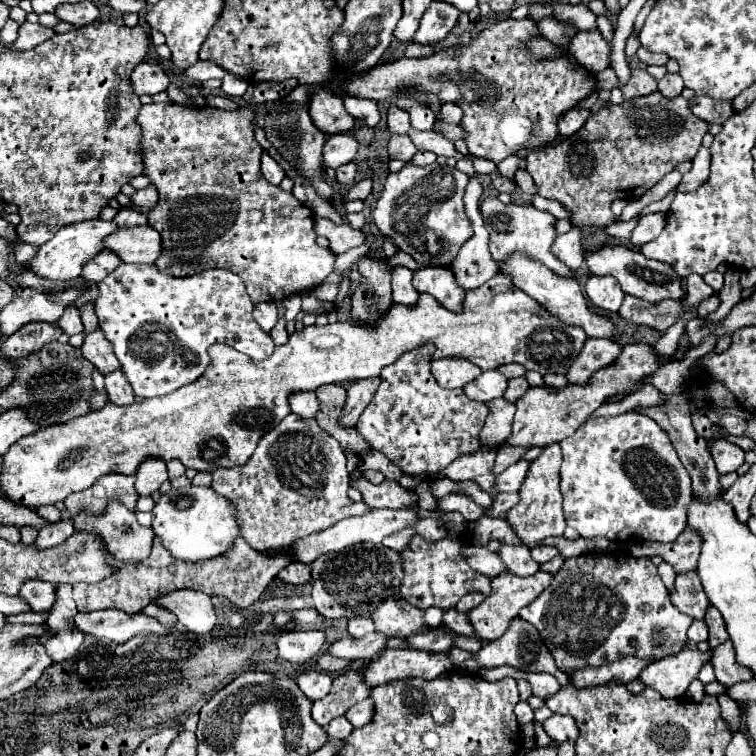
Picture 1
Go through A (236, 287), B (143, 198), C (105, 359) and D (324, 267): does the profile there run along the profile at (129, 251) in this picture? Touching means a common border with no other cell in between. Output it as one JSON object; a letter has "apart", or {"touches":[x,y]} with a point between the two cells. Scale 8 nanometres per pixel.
{"A":{"touches":[137,263]},"B":"apart","C":"apart","D":{"touches":[160,240]}}

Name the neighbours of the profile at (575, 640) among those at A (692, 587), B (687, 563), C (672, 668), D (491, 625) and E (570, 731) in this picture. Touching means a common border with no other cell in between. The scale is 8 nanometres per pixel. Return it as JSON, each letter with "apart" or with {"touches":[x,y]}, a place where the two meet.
{"A":{"touches":[678,609]},"B":{"touches":[636,556]},"C":{"touches":[666,656]},"D":{"touches":[537,595]},"E":"apart"}

